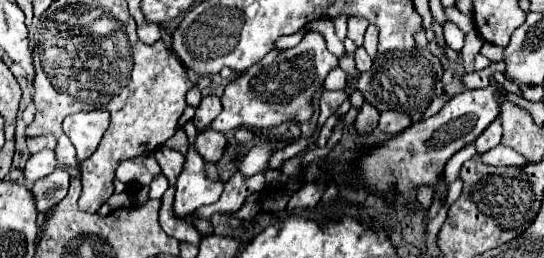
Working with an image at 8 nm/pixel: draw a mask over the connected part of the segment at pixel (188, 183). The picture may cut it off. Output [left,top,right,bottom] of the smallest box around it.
[173,121,223,217]

